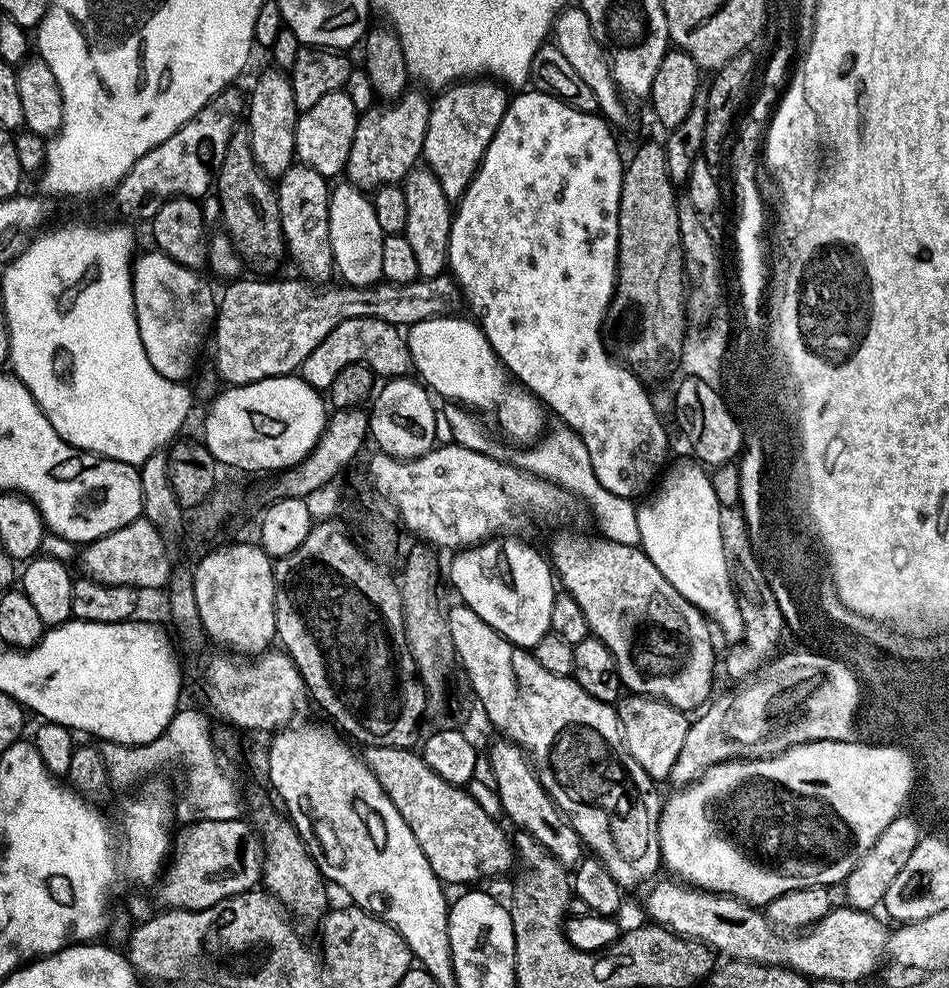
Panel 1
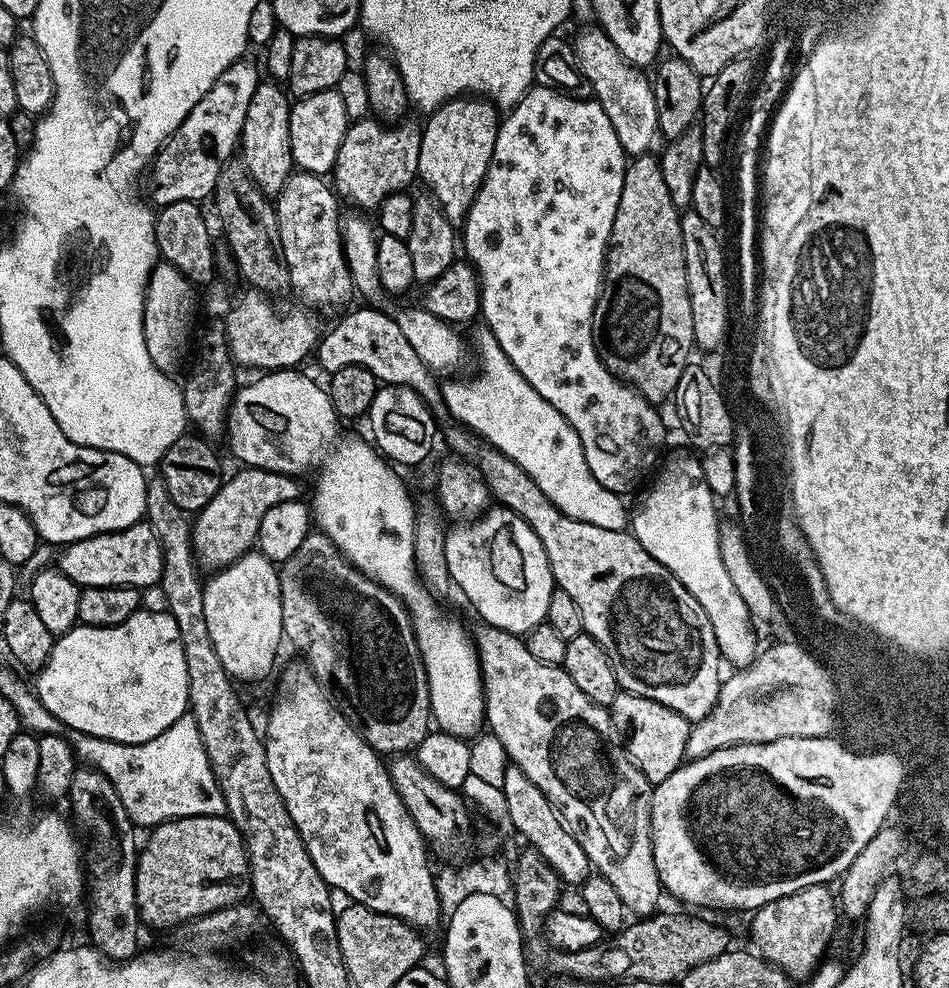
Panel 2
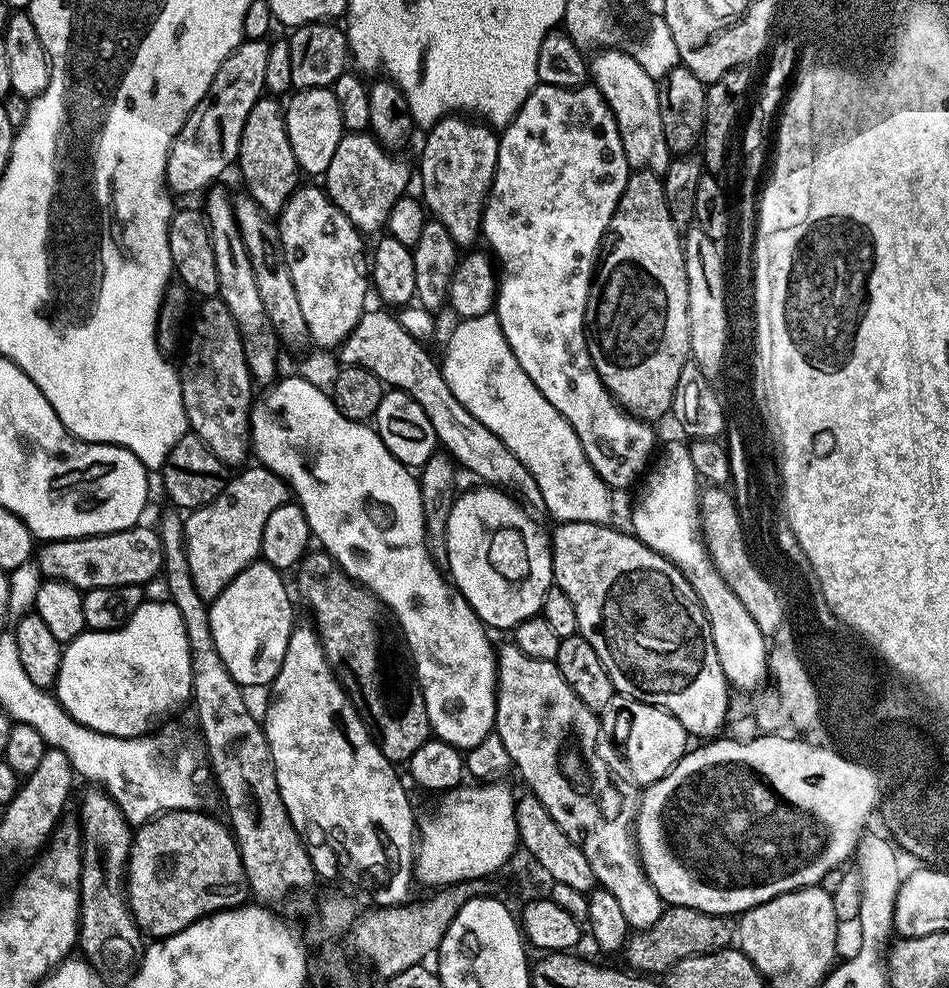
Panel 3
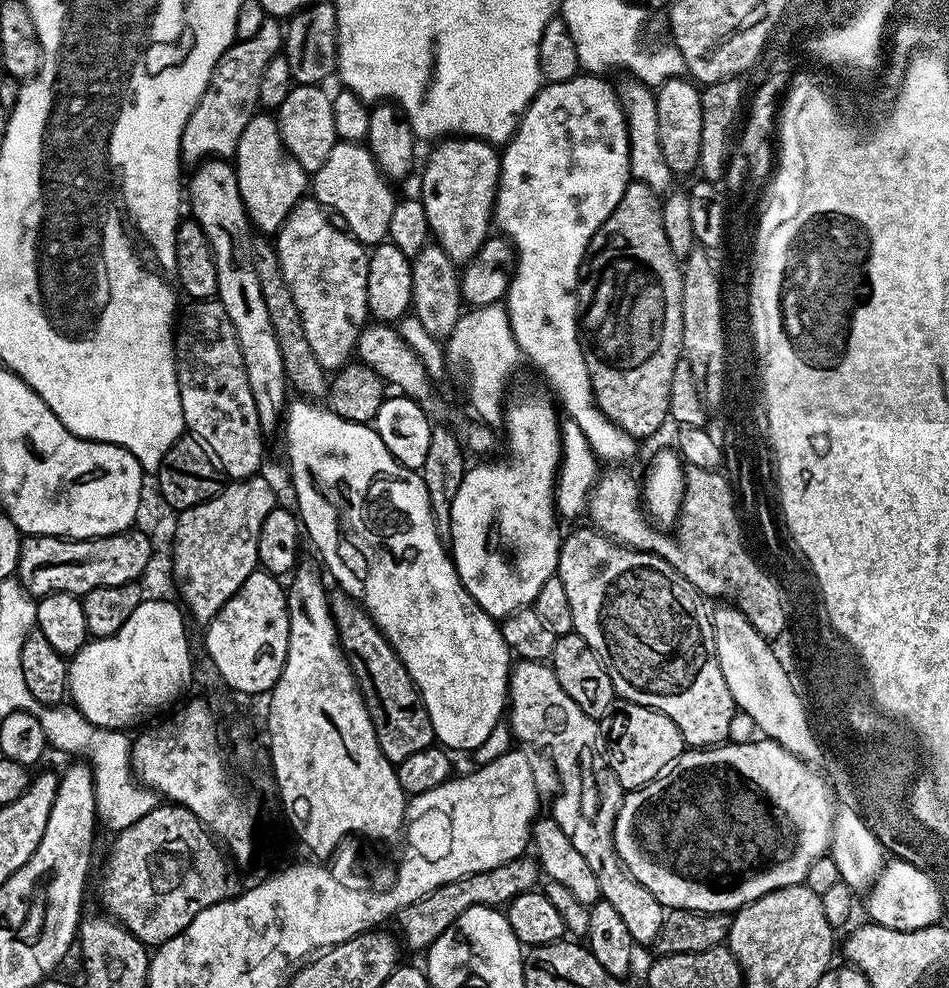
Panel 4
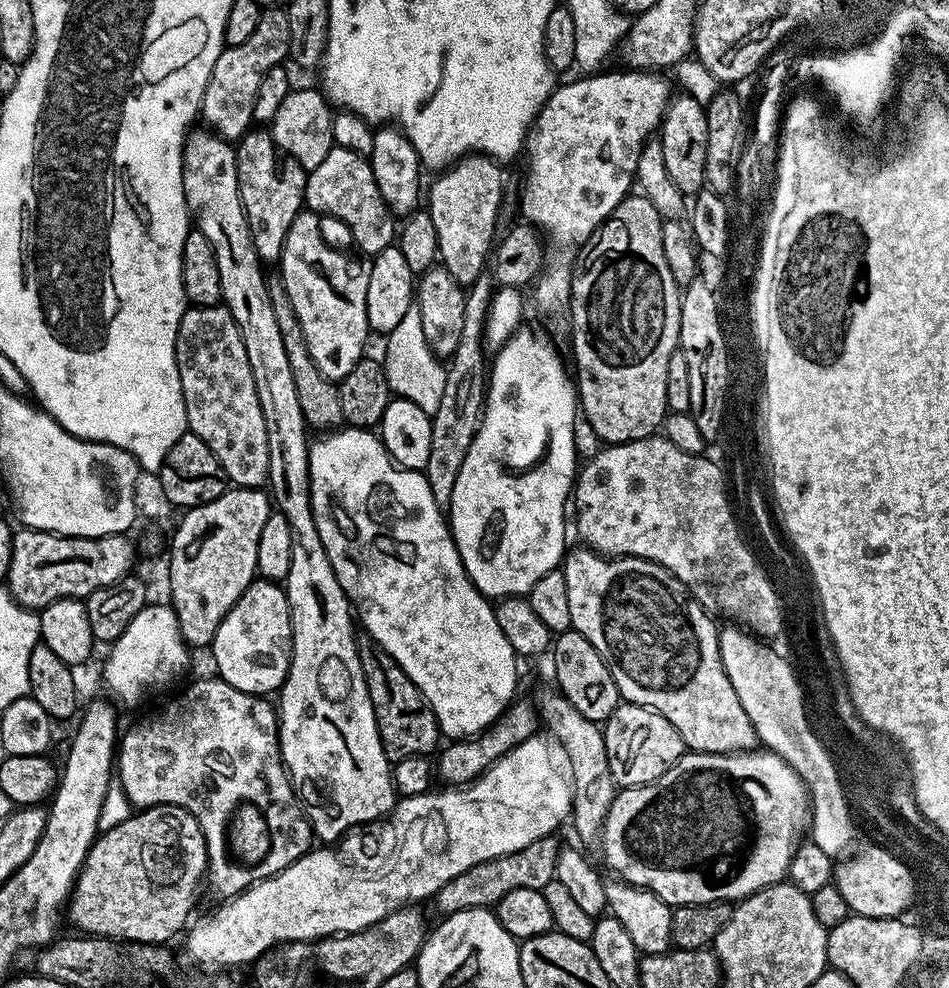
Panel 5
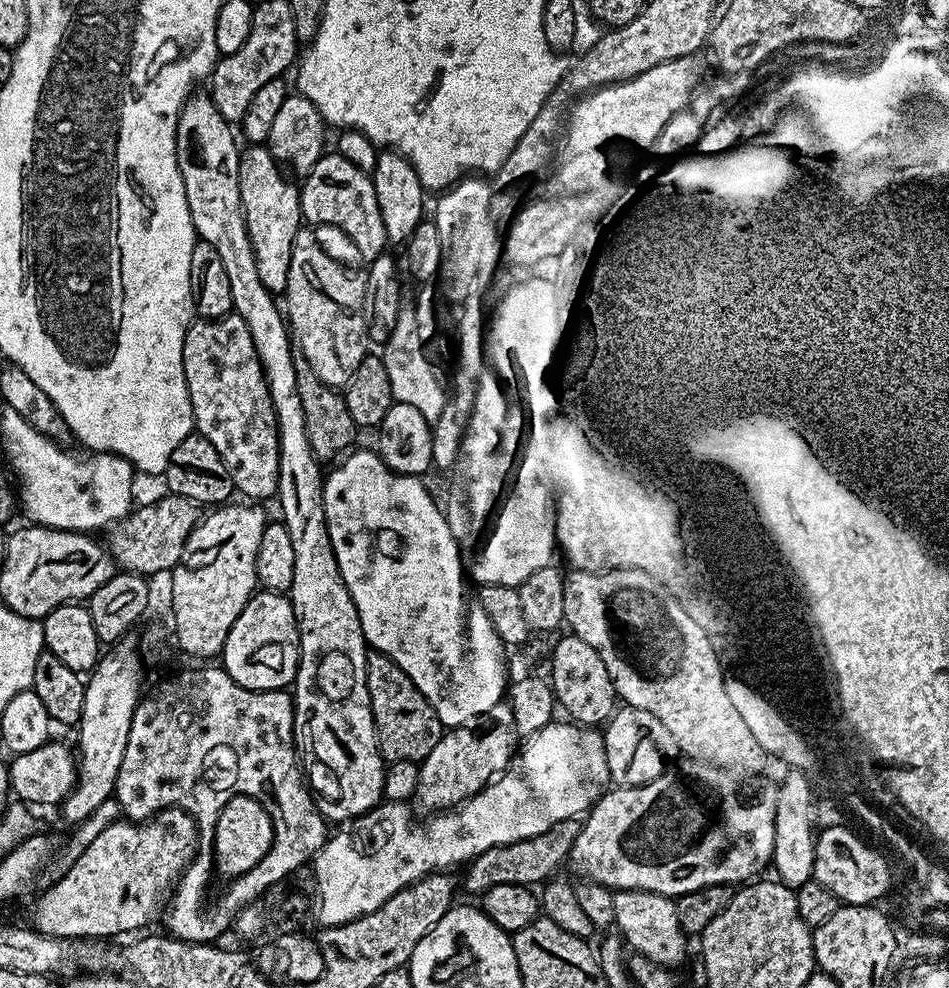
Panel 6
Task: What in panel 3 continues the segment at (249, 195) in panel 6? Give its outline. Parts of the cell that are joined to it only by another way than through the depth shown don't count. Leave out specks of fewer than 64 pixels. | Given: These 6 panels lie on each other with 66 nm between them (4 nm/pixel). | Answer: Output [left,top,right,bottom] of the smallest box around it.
[238,94,302,214]

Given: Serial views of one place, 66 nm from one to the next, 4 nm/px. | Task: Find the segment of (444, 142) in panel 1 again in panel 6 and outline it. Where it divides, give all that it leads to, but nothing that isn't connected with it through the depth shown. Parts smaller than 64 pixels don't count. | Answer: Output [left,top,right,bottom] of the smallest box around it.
[434,178,502,305]

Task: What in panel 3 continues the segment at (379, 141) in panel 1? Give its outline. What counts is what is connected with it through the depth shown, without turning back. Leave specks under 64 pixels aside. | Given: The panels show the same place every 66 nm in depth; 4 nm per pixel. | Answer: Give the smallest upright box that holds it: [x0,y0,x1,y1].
[324,132,413,234]

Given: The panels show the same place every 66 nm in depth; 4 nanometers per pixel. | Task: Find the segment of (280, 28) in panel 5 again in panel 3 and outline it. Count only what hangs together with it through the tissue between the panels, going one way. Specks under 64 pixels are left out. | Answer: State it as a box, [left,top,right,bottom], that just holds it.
[164,39,270,193]

